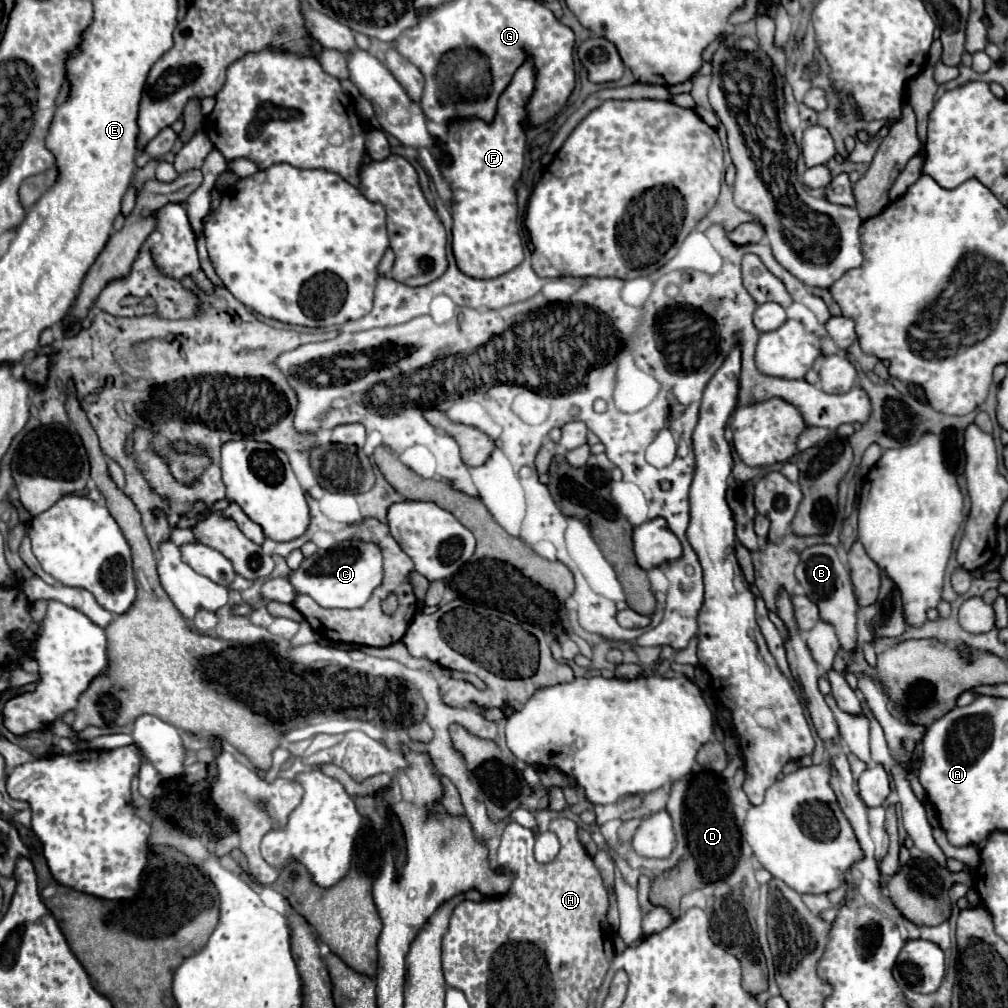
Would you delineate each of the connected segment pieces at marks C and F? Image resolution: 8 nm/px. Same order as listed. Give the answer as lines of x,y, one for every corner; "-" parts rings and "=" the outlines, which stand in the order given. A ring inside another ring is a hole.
350,540
332,550
318,550
314,556
304,558
300,568
290,572
288,582
294,586
296,594
306,594
324,608
360,608
372,596
372,590
380,586
382,578
380,548
372,542
=
526,62
520,66
516,76
512,78
508,90
500,96
498,102
498,114
492,124
480,122
480,120
468,120
468,122
454,122
448,132
448,140
440,142
442,150
452,156
452,164
440,162
440,172
444,174
446,180
450,176
456,180
452,186
454,190
454,200
452,200
452,216
454,216
454,226
452,226
452,250
456,256
456,262
460,270
472,278
496,278
500,274
506,274
508,270
516,268
524,260
524,250
522,250
522,240
518,236
518,226
516,226
516,192
514,182
520,178
522,164
524,164
524,148
526,148
526,130
522,126
526,118
526,100
534,90
534,66
532,62

